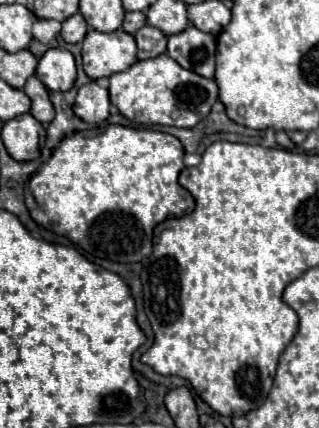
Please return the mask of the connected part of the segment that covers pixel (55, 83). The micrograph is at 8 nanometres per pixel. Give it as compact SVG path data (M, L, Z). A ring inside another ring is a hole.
M52 48L40 60L36 68L36 76L48 90L66 92L74 86L76 80L76 64L74 56L68 50Z

